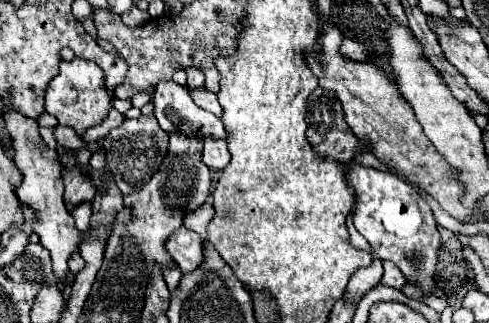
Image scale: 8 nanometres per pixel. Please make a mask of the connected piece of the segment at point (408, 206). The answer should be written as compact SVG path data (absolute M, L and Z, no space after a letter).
M357 162L347 164L347 184L355 190L355 228L367 238L373 252L381 260L393 260L407 280L421 286L425 292L433 292L439 230L429 204L411 184L399 180L395 174L385 174Z

